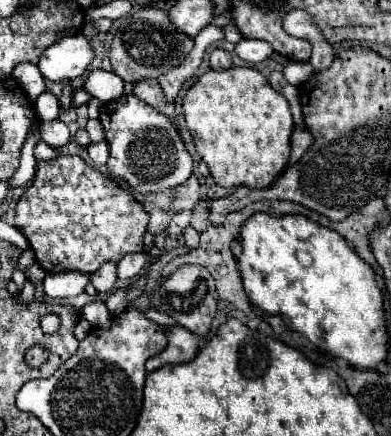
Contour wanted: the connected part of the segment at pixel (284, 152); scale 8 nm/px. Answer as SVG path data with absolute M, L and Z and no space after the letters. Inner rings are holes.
M234 67L234 69L210 69L196 79L188 89L184 103L184 119L198 155L206 161L214 181L220 187L268 187L288 163L288 141L294 129L292 113L288 101L276 93L260 71L252 67Z

